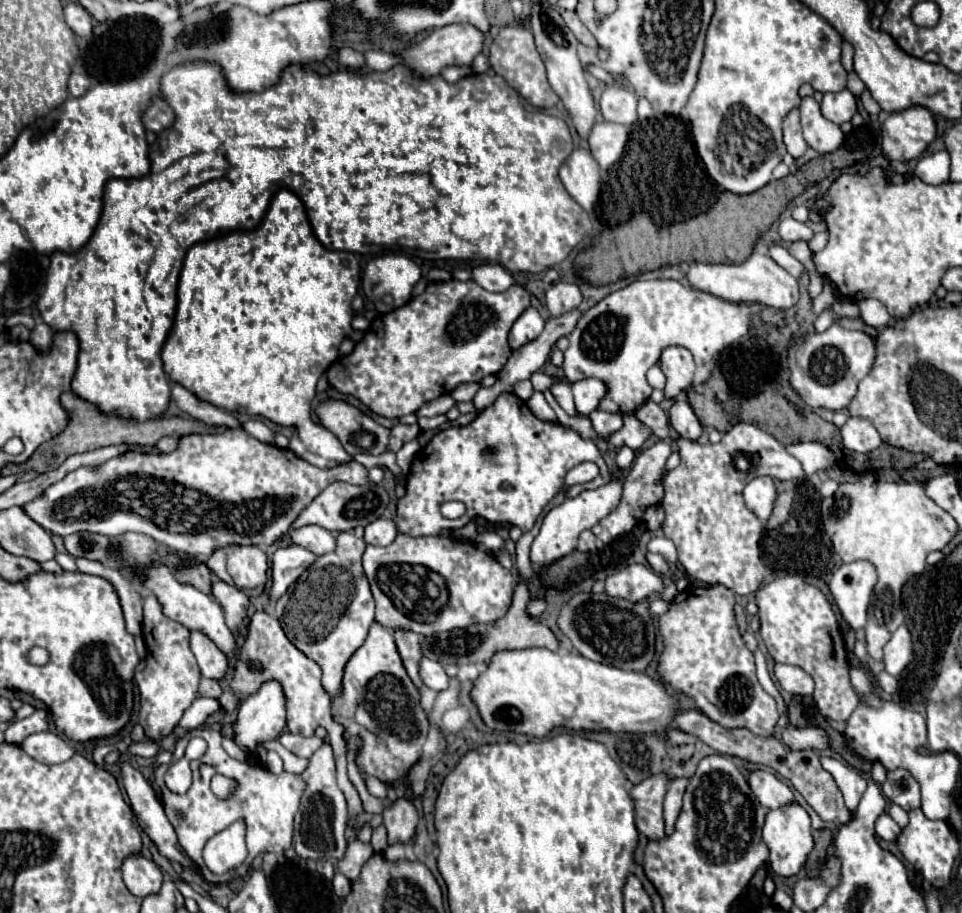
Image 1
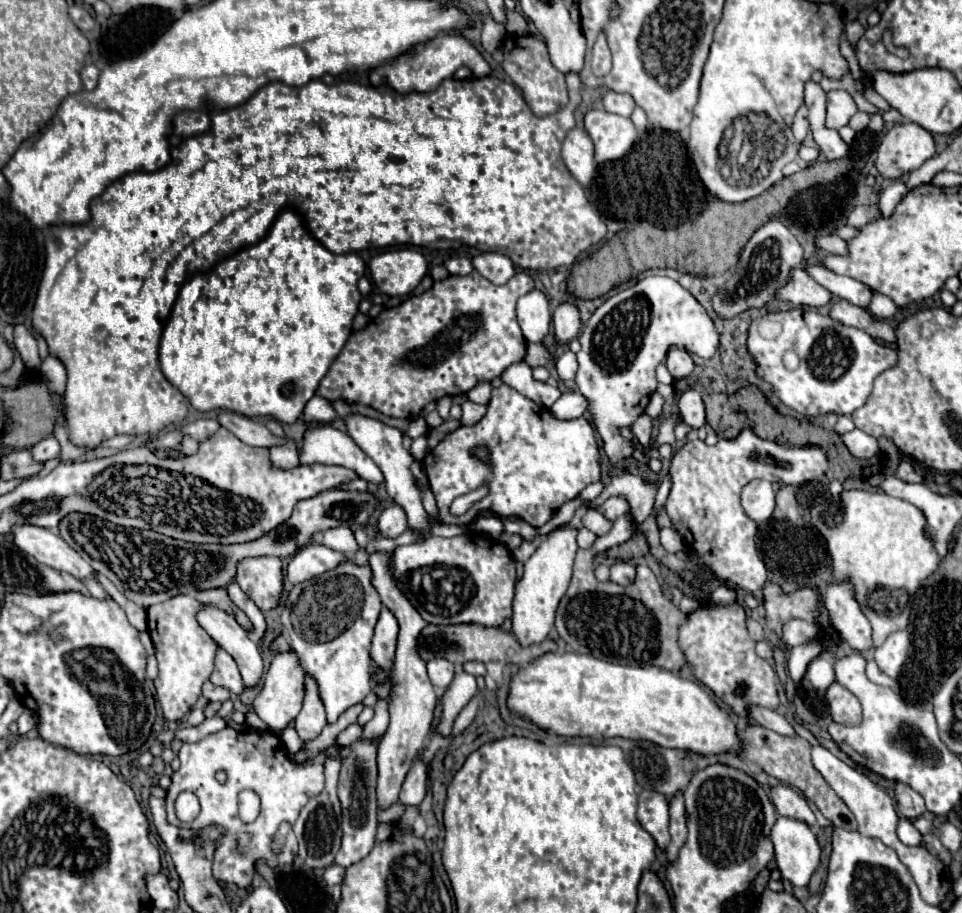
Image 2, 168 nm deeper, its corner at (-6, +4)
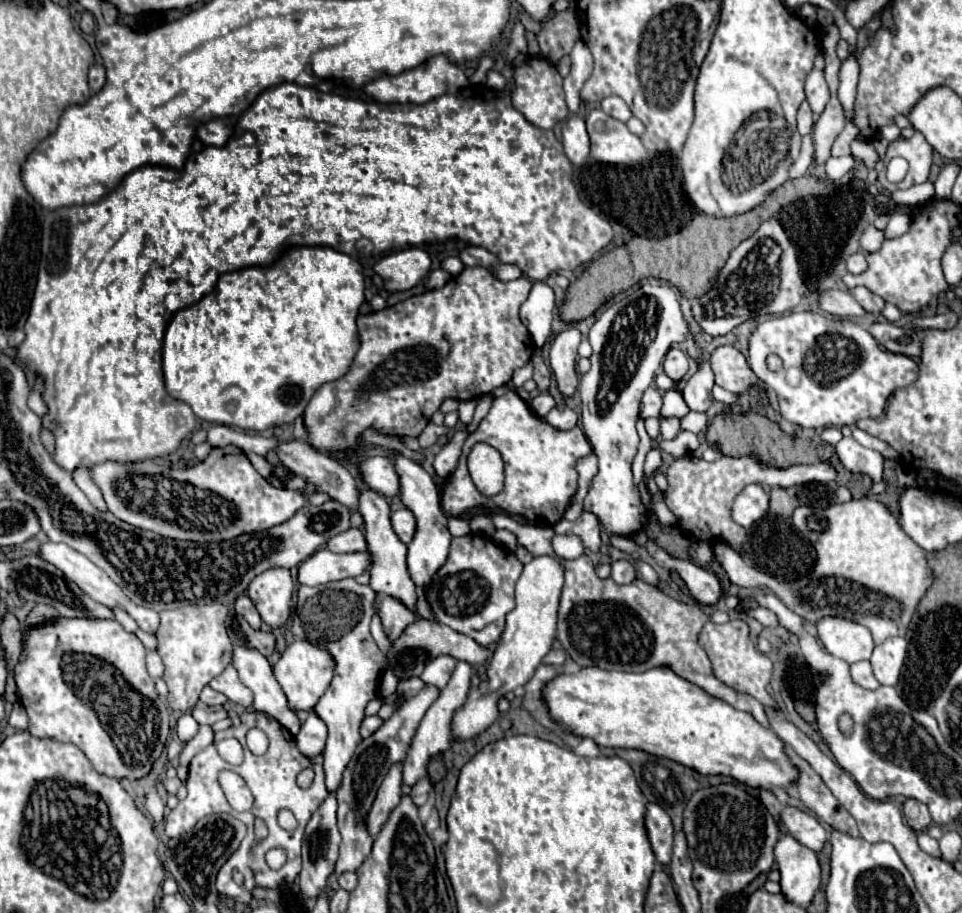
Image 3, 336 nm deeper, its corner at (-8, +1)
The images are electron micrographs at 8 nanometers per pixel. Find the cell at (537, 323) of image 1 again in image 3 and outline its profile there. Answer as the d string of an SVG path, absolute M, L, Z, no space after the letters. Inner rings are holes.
M536 281L532 285L528 299L520 307L520 319L530 331L536 347L542 347L552 335L552 311L554 291L546 283Z

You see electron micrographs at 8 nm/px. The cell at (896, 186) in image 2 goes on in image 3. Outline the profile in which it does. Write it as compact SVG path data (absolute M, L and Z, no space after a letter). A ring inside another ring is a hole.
M866 227L860 235L860 247L864 251L876 251L876 249L880 249L882 239L884 239L884 231L880 231L876 227Z

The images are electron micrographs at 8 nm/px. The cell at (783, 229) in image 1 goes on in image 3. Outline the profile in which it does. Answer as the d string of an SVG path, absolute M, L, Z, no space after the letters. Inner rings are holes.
M862 253L850 255L850 257L846 259L846 269L848 269L850 273L862 273L862 271L866 269L866 259L864 259L864 255L862 255Z

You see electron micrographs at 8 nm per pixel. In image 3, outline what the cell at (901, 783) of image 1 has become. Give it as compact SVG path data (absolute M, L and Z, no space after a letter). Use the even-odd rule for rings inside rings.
M906 799L902 813L914 831L924 831L932 823L928 807L916 799Z

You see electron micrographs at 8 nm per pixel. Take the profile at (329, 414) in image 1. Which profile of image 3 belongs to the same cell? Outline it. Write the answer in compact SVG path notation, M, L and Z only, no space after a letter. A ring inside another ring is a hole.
M394 453L388 459L392 461L396 475L400 479L400 499L402 499L404 507L408 507L416 517L416 533L414 533L414 539L408 543L408 571L418 589L418 613L428 619L432 615L430 615L430 611L426 611L426 599L422 599L422 587L426 587L426 579L430 579L430 575L434 575L434 571L438 571L438 567L442 567L442 559L446 559L446 555L448 555L452 535L446 529L446 515L440 507L440 493L432 481L432 477L422 469L422 465L414 463L412 459L404 457L402 453Z

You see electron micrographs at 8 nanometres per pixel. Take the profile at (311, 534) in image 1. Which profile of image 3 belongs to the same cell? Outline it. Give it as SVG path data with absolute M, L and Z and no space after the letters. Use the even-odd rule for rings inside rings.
M348 529L340 535L334 535L326 547L334 553L358 553L358 551L366 551L366 539L362 535L360 529Z

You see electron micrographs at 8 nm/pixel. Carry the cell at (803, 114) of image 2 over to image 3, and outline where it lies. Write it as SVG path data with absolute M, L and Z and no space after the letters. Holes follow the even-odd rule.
M804 101L798 109L798 131L800 131L800 135L810 135L812 127L814 127L814 115L810 111L808 101Z

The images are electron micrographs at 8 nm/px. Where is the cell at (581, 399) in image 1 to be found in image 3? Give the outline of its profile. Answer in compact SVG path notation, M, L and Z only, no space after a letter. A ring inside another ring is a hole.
M558 403L544 419L556 429L572 429L572 427L578 425L576 411L570 409L566 403Z

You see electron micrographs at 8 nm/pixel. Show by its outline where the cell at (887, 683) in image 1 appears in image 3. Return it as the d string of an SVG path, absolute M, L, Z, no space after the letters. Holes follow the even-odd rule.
M858 661L858 663L854 663L850 671L852 671L852 679L854 679L858 685L862 685L864 689L878 689L878 687L880 687L878 679L876 679L874 673L872 673L872 665L870 665L868 661Z

